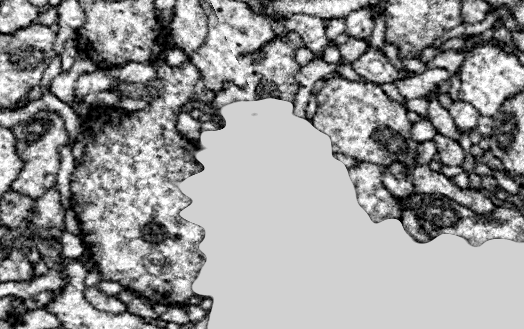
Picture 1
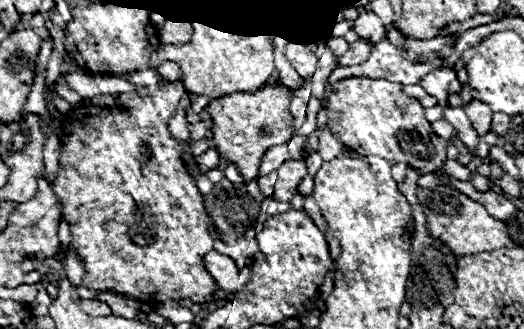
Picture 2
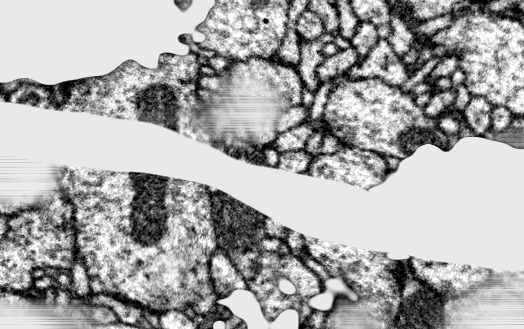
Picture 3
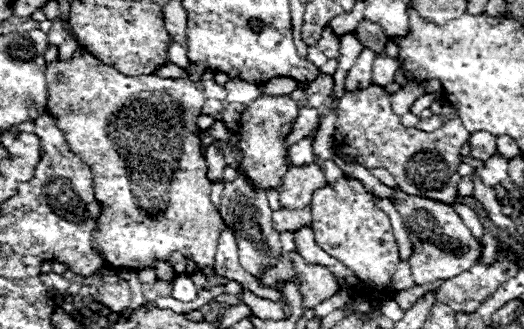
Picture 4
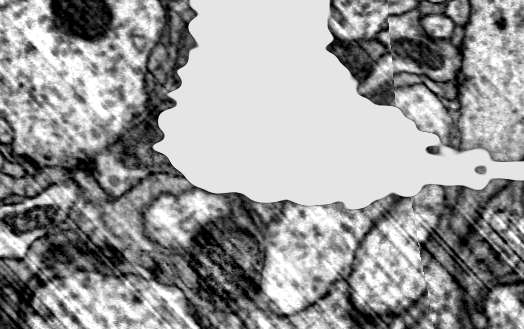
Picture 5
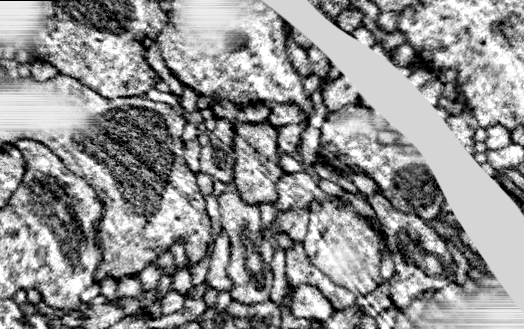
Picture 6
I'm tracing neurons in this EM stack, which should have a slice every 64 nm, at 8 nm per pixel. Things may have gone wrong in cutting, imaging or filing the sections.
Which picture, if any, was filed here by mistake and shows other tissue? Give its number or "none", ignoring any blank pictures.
5

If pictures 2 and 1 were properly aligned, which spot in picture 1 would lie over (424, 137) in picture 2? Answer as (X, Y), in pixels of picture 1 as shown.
(412, 141)

